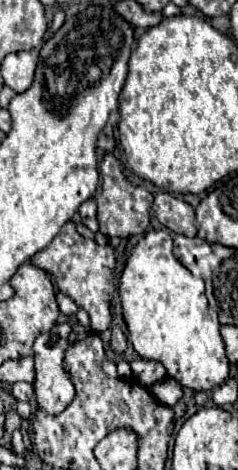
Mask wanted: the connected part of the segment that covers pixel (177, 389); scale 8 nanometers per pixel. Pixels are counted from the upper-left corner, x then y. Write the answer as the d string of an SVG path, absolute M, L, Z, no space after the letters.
M165 377L163 381L159 381L159 383L153 383L151 387L149 387L149 391L163 403L163 405L175 405L181 397L183 397L183 385L177 381L177 379L173 379L173 377Z

